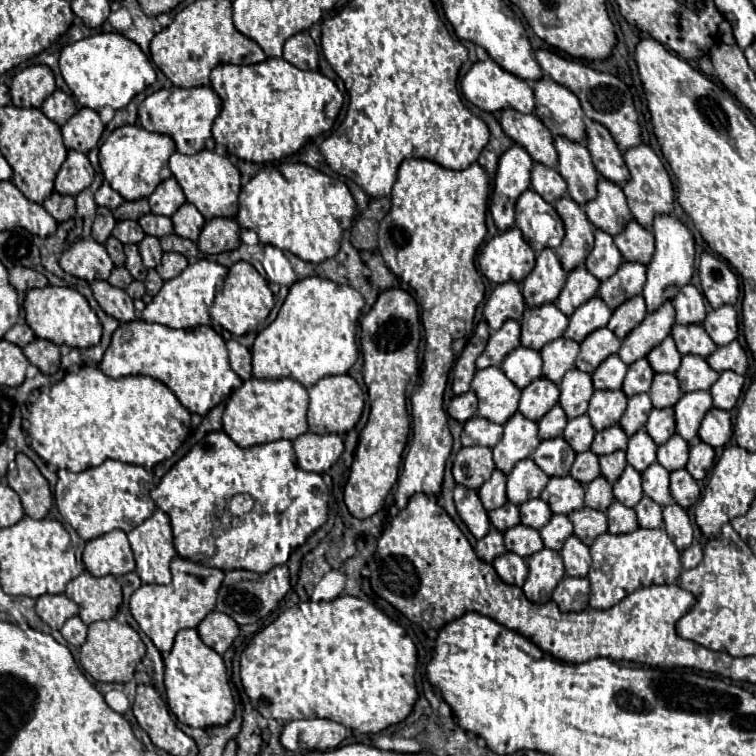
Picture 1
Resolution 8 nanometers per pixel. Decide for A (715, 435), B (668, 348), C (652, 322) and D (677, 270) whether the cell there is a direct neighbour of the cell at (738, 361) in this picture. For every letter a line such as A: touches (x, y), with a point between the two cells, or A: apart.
A: apart
B: apart
C: apart
D: apart

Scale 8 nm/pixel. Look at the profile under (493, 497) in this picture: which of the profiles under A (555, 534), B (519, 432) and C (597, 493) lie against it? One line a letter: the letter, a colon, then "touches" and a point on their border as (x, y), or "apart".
A: apart
B: touches (501, 471)
C: apart

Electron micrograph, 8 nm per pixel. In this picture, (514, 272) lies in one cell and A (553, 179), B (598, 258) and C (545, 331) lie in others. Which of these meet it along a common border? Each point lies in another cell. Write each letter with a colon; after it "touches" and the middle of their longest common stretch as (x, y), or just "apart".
A: apart
B: apart
C: apart

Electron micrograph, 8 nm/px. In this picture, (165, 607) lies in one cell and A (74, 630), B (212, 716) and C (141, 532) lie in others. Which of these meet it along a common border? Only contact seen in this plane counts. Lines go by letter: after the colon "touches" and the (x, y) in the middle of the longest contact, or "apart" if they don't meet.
A: apart
B: touches (175, 636)
C: touches (160, 583)

